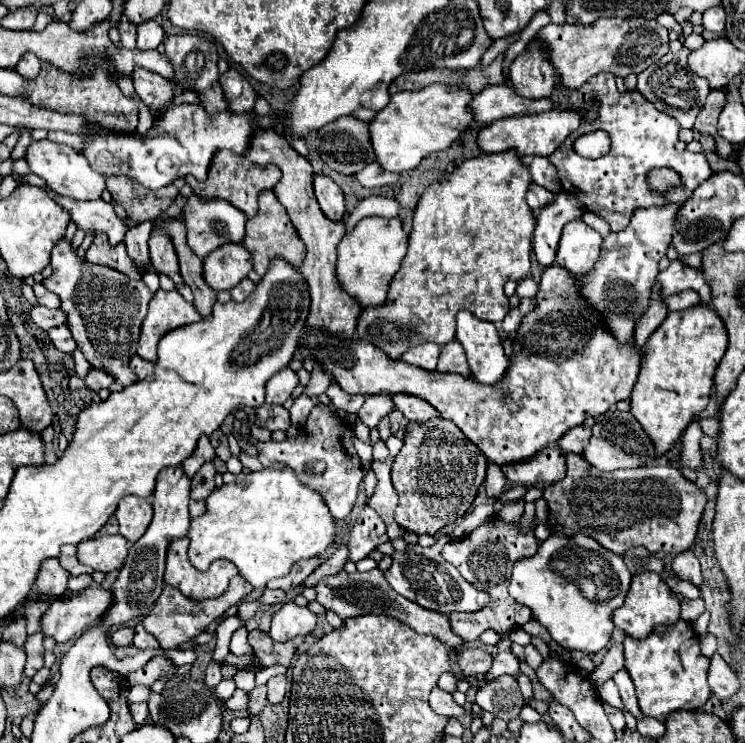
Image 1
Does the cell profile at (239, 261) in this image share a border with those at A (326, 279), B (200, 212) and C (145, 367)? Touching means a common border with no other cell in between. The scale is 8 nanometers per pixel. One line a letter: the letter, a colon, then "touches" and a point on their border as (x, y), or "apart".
A: apart
B: touches (223, 245)
C: apart

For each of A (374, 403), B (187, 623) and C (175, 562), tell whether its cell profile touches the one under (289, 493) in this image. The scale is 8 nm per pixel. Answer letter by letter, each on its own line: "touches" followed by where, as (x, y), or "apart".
A: apart
B: touches (246, 580)
C: touches (210, 563)

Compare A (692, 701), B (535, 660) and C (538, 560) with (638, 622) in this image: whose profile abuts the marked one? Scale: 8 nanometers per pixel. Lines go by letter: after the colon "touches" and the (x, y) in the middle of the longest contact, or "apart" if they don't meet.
A: touches (651, 632)
B: apart
C: touches (623, 602)

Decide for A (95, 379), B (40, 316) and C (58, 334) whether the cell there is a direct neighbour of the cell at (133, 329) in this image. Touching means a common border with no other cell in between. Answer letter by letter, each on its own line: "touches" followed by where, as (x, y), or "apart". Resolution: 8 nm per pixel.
A: touches (105, 371)
B: touches (65, 314)
C: touches (72, 336)

